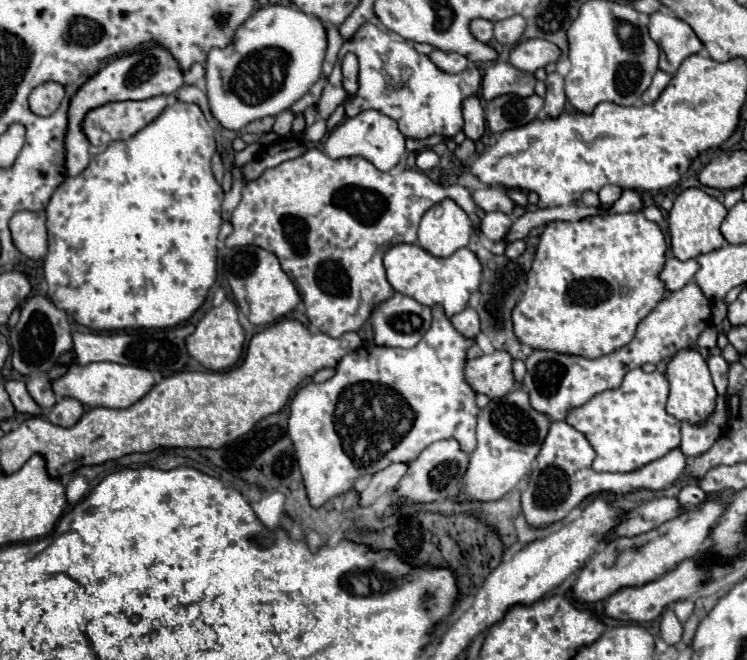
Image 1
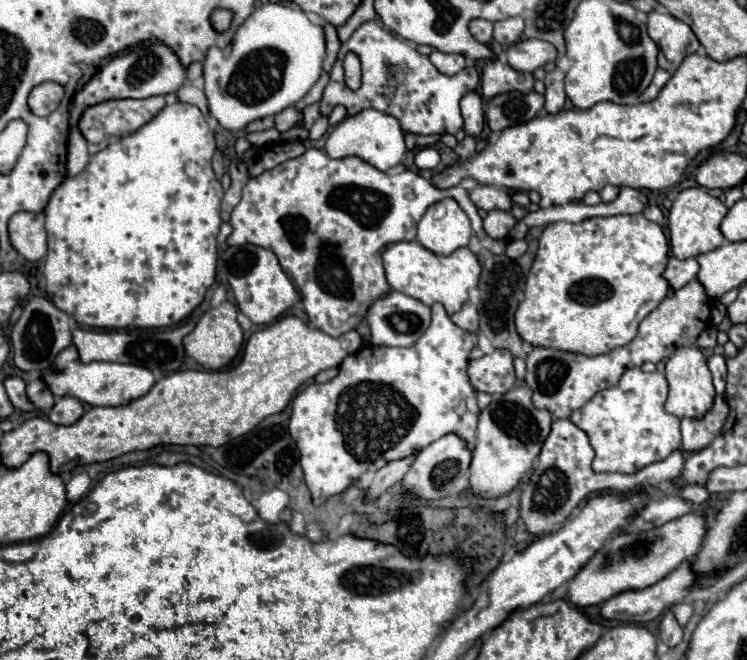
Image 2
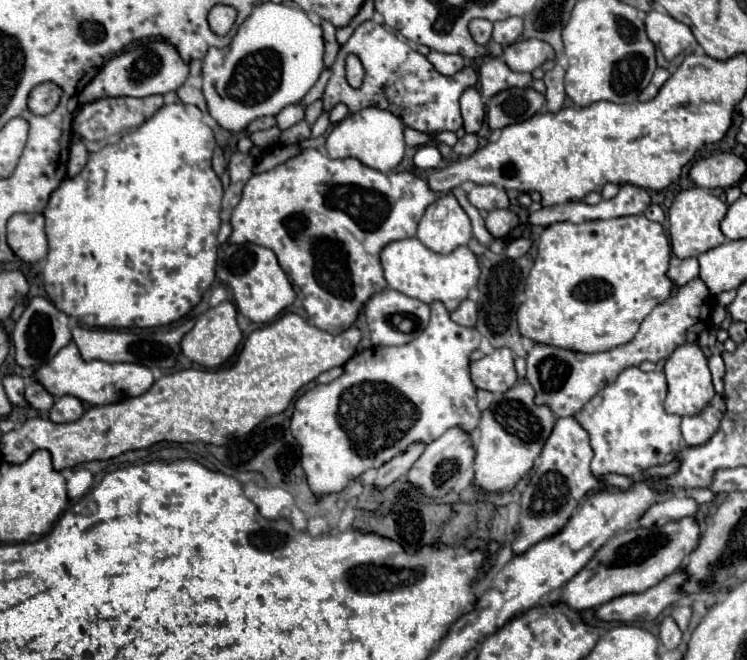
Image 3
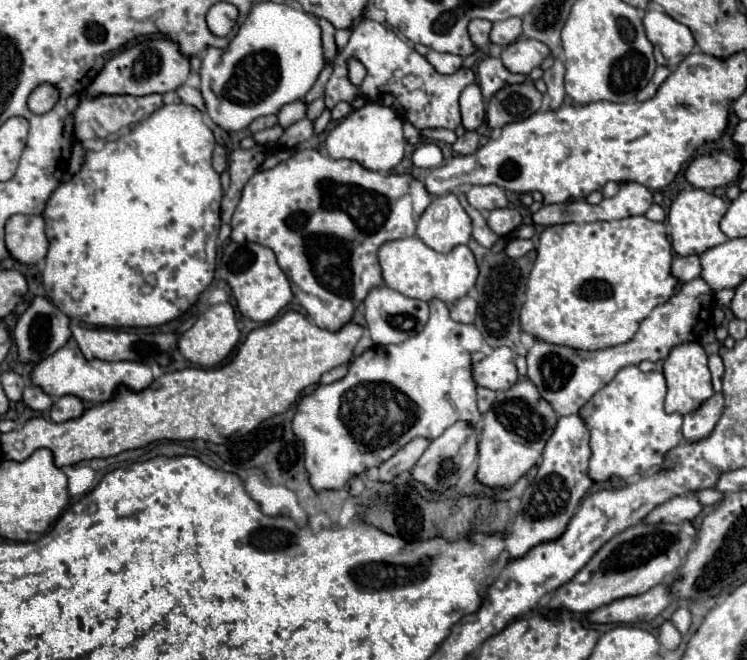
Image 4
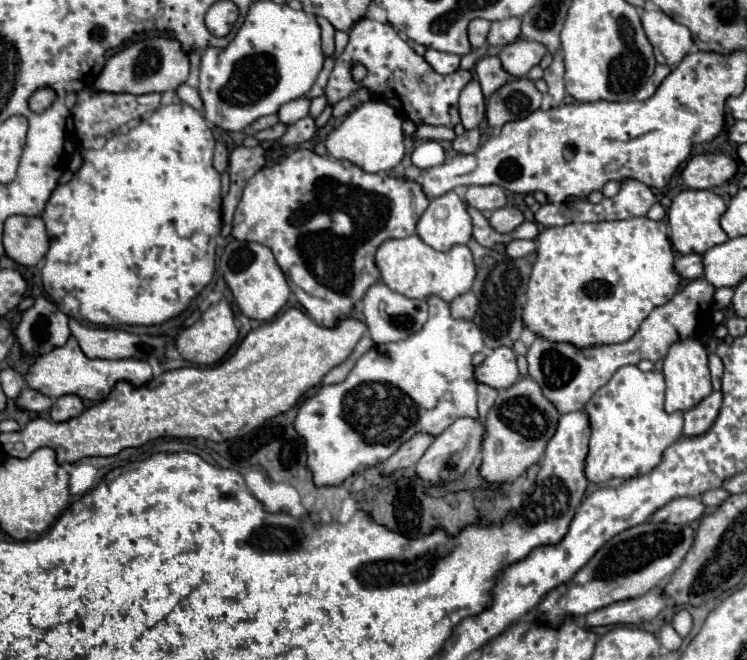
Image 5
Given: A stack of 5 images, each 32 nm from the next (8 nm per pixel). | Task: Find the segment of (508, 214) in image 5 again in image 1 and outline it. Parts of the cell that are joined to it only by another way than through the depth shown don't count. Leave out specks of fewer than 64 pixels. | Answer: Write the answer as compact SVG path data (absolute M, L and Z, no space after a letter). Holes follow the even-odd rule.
M490 212L482 218L480 232L492 242L498 242L498 240L504 240L510 226L512 226L512 216L506 216L502 212Z

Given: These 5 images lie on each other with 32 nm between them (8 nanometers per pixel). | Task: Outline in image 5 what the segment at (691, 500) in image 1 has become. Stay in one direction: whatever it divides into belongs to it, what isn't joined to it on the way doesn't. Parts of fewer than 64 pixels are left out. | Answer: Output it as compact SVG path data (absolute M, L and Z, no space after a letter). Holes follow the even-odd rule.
M716 488L716 490L708 490L708 492L704 492L704 494L700 496L700 500L702 500L704 506L720 506L728 496L730 496L730 494L728 494L726 490Z

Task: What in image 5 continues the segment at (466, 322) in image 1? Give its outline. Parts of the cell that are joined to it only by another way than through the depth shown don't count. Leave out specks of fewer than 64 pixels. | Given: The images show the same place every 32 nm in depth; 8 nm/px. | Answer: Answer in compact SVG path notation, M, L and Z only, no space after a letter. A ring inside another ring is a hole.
M466 292L466 294L458 296L456 300L452 300L452 304L450 304L452 318L458 318L458 320L474 320L476 306L478 306L476 296L472 292Z

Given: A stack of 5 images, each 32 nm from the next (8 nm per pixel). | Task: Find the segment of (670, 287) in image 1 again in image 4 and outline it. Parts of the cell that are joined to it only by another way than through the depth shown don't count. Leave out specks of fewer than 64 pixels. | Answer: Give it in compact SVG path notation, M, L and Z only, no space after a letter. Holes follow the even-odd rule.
M674 256L674 260L672 260L672 276L680 284L698 278L700 276L700 260L698 260L698 256L686 256L686 258Z

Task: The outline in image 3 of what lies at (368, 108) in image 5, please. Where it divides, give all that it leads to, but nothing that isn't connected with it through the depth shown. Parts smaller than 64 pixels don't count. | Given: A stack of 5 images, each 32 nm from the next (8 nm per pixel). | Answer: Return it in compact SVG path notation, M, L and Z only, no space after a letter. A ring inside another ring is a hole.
M366 108L358 114L352 114L344 118L326 138L326 150L330 158L358 158L362 164L376 168L380 172L388 172L394 166L400 164L404 156L404 126L398 116L392 116L392 112L384 112L380 108Z

